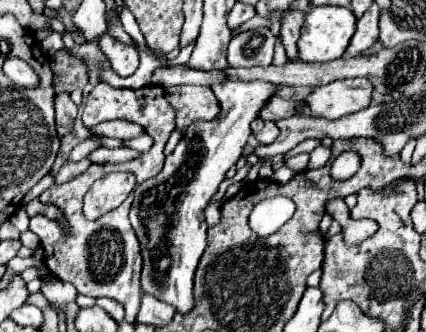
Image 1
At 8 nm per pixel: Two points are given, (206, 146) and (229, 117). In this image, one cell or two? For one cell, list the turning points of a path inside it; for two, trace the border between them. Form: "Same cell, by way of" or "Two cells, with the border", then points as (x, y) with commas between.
Same cell, by way of (221, 134)

